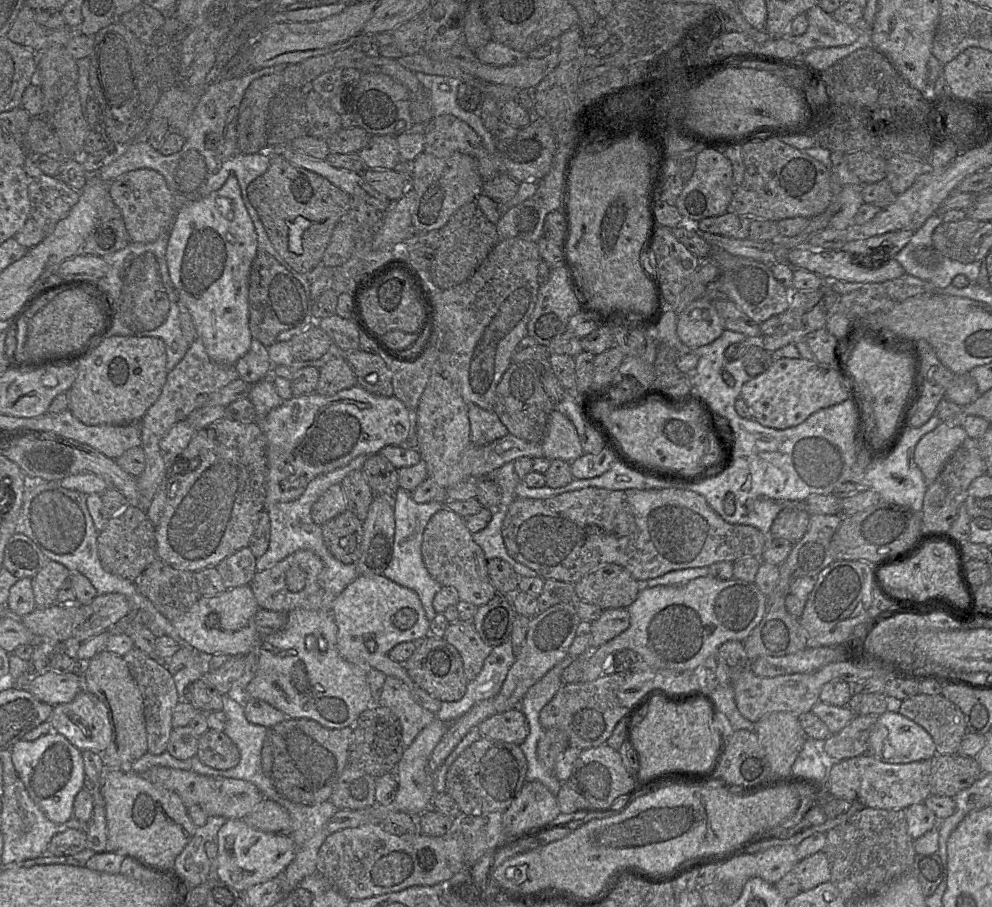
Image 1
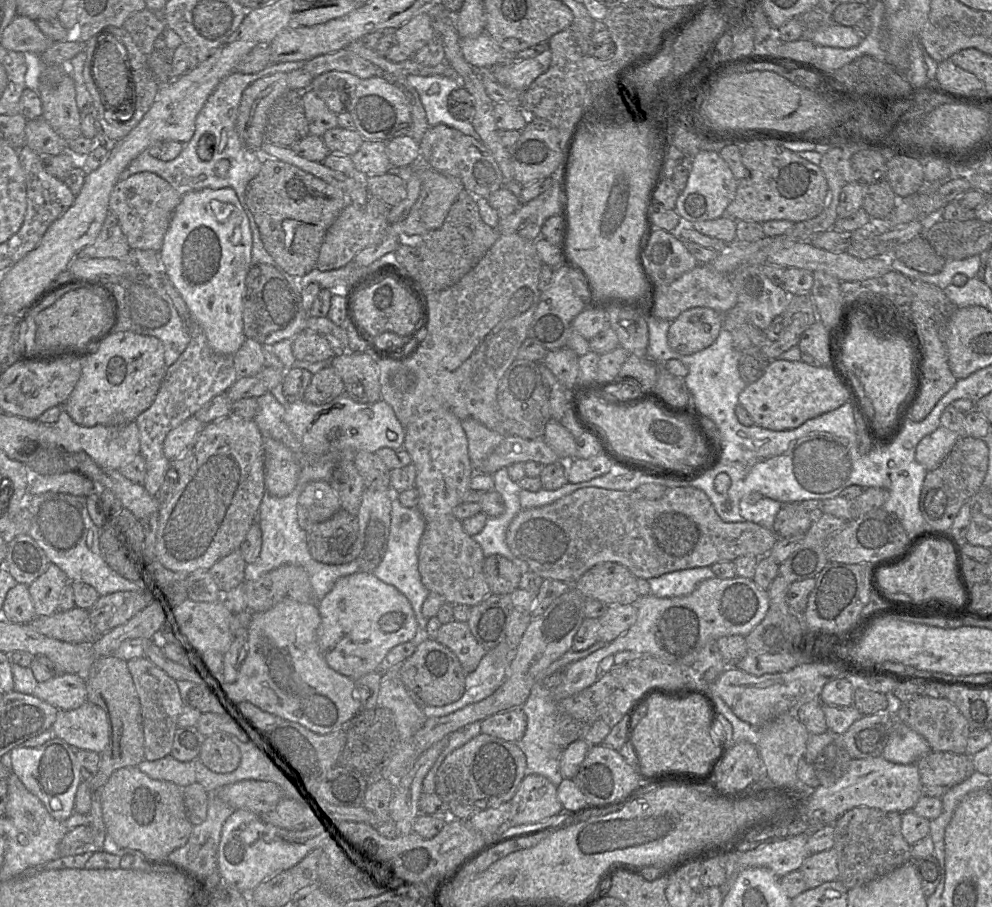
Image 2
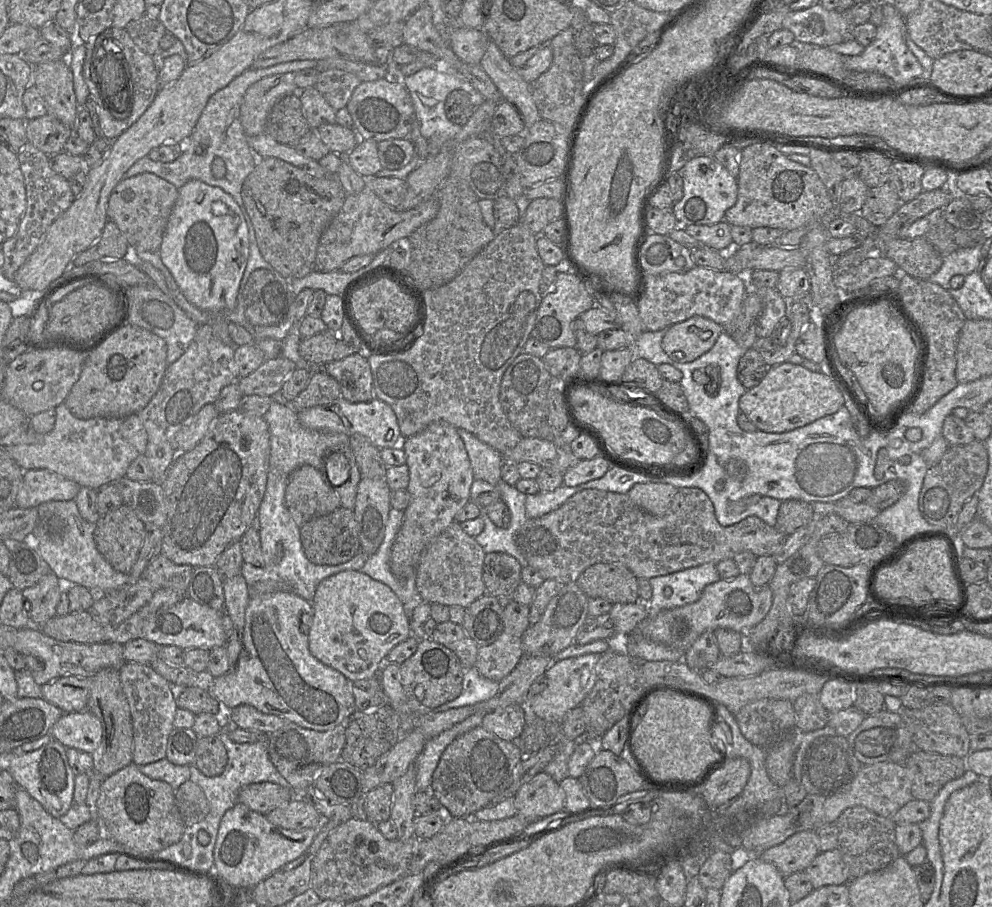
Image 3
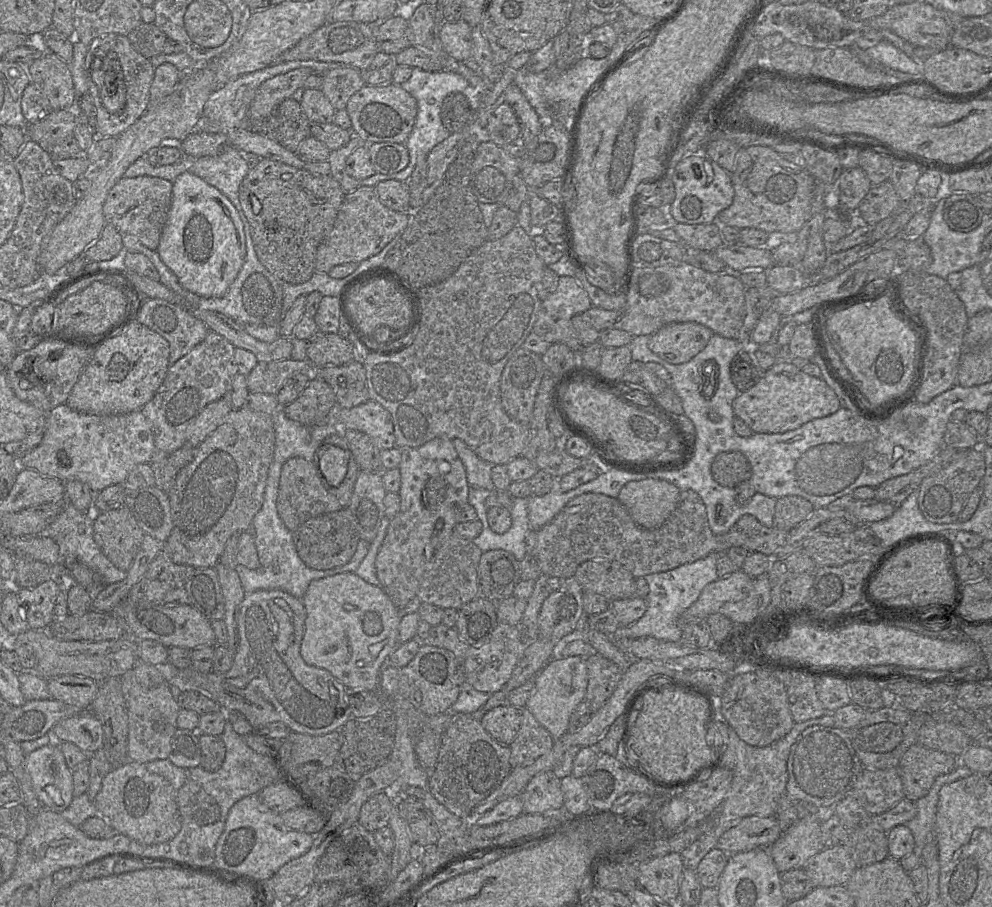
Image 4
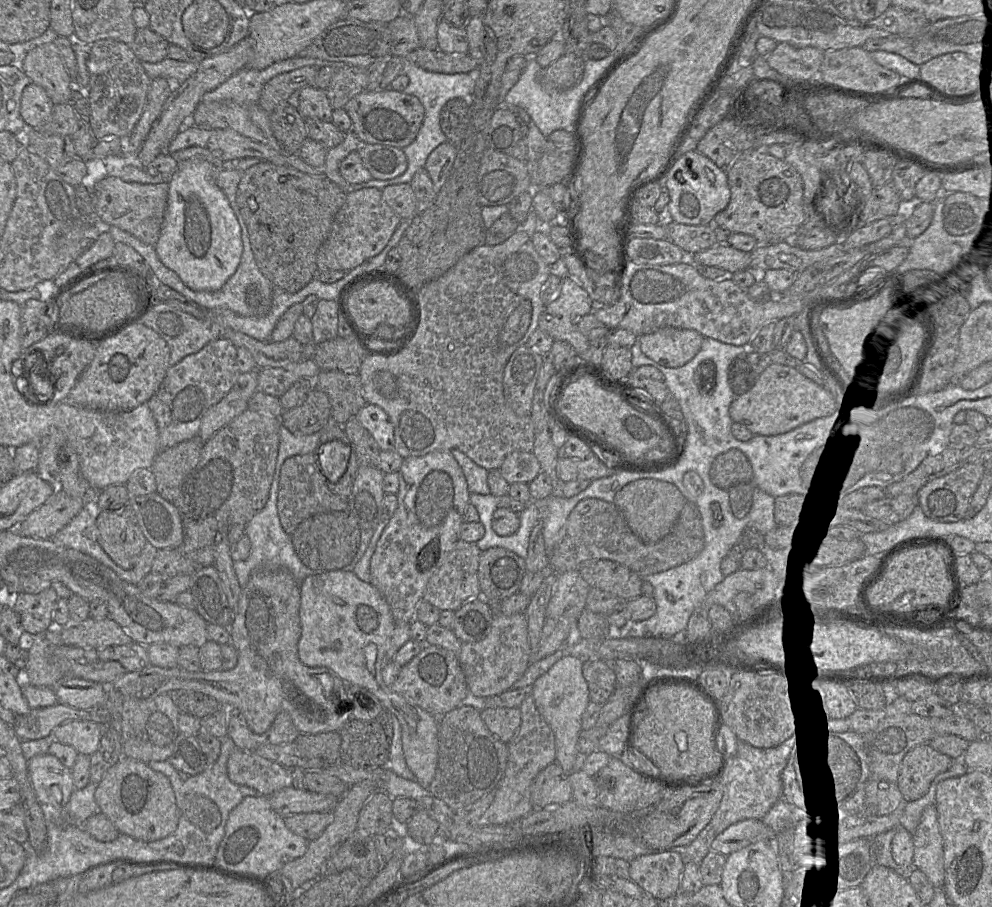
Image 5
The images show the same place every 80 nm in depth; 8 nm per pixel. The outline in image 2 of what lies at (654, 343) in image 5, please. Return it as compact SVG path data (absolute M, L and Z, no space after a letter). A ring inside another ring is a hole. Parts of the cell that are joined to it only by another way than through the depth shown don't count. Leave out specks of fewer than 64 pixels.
M705 307L682 312L670 323L667 341L681 355L692 355L711 346L723 328L723 316Z

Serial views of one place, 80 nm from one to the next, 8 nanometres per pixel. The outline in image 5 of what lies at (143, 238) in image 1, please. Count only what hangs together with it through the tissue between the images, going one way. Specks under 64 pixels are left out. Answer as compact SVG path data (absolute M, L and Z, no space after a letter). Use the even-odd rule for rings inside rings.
M108 176L98 182L90 182L93 210L102 227L115 226L138 238L145 244L155 246L163 226L168 204L169 184L141 184L125 182L119 177Z

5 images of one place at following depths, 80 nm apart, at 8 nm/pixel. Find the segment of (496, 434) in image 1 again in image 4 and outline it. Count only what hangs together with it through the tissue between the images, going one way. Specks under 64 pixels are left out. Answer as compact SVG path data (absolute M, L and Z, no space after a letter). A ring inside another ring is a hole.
M453 439L452 442L465 467L469 487L493 491L491 470L494 465L480 459L462 440Z

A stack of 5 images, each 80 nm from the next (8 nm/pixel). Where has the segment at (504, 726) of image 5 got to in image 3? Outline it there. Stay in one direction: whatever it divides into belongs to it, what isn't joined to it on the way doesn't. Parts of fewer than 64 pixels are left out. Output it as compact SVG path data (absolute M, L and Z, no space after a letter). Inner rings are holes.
M520 704L497 708L483 717L481 726L504 741L516 742L525 726L523 708Z

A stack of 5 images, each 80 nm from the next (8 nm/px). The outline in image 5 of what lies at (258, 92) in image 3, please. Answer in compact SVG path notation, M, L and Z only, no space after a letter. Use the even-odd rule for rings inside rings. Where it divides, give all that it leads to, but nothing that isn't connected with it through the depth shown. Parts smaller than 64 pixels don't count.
M304 66L273 77L265 84L258 105L267 113L272 112L277 105L287 101L293 92L311 85L317 72L317 67Z

